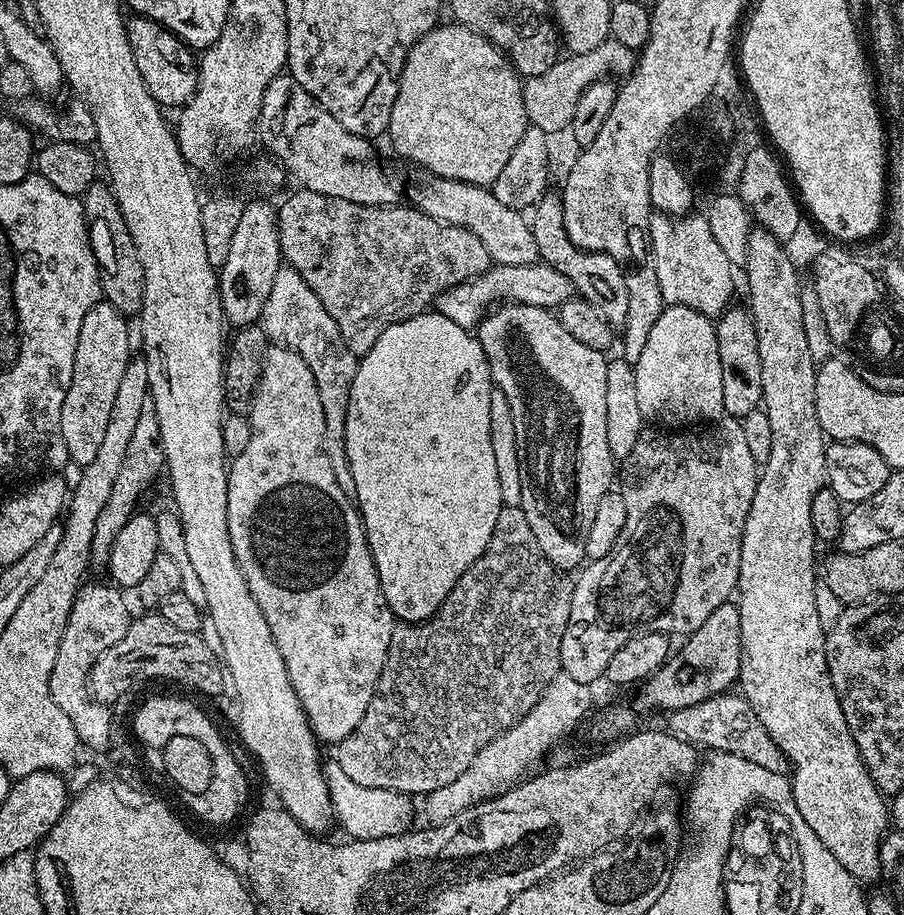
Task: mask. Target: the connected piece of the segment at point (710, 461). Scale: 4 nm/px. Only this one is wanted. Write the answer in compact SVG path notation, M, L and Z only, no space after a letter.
M719 418L701 423L699 426L680 426L675 430L668 426L645 427L634 445L634 450L630 450L630 454L622 461L622 476L623 472L622 491L626 502L626 526L622 526L620 536L616 539L615 546L606 554L606 558L585 563L584 573L580 577L575 577L570 602L570 622L566 626L566 634L562 634L562 671L570 674L570 678L575 678L577 682L589 686L595 685L595 680L599 681L603 677L606 666L610 666L610 658L614 658L614 653L621 646L626 646L628 639L636 632L667 632L672 638L687 637L689 632L698 630L698 626L702 626L702 622L706 622L706 618L710 618L710 614L714 614L718 606L733 599L738 582L738 562L742 558L742 534L746 526L746 514L750 514L750 502L754 502L758 465L754 454L750 454L740 420Z

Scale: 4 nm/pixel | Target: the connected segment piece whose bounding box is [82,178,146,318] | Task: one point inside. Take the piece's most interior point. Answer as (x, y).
(122, 281)

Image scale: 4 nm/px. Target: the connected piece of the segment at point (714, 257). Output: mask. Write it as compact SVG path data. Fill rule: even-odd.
M653 215L648 243L652 245L652 261L665 305L690 307L703 315L718 318L733 303L734 265L726 258L726 254L722 254L718 242L714 242L707 215L696 215Z

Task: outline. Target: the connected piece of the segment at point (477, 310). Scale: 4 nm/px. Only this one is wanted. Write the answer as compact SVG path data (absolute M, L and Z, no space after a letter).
M543 262L526 266L493 263L481 276L443 292L436 298L434 308L446 318L450 318L450 322L458 322L458 326L472 330L488 315L493 306L501 302L559 310L562 302L573 299L573 296L574 289L570 278L566 278L566 274L561 274L554 266Z

